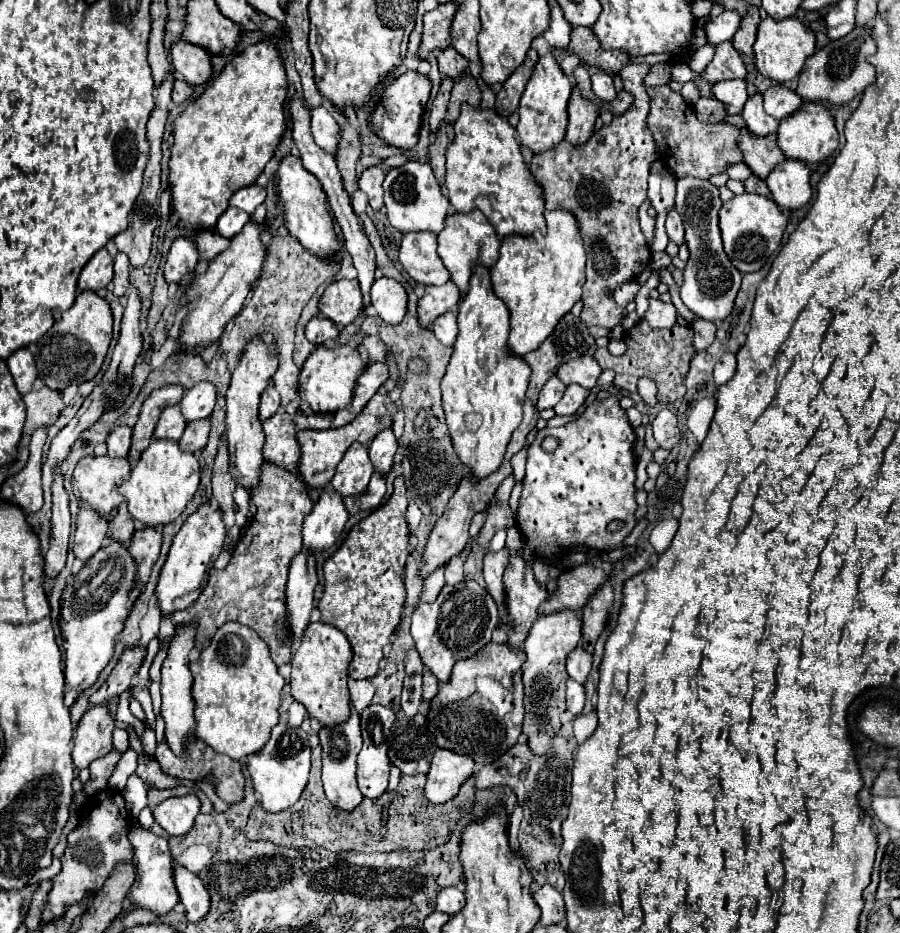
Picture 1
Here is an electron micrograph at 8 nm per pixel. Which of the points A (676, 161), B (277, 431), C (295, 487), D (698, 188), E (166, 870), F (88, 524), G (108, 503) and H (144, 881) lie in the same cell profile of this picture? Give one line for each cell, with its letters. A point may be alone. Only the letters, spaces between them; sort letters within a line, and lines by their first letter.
A
B
C
D
E H
F
G

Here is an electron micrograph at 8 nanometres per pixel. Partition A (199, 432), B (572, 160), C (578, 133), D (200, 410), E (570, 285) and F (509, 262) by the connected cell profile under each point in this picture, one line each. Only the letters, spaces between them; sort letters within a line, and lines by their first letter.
A
B
C
D
E F

